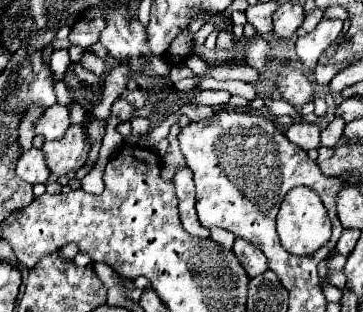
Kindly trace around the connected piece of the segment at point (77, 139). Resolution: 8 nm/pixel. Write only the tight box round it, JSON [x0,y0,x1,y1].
[42,105,90,175]

